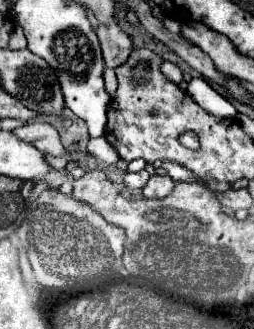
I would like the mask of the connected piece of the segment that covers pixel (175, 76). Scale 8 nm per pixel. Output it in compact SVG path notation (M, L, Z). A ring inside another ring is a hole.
M165 61L160 69L165 77L175 84L179 84L184 80L182 70L174 63Z

